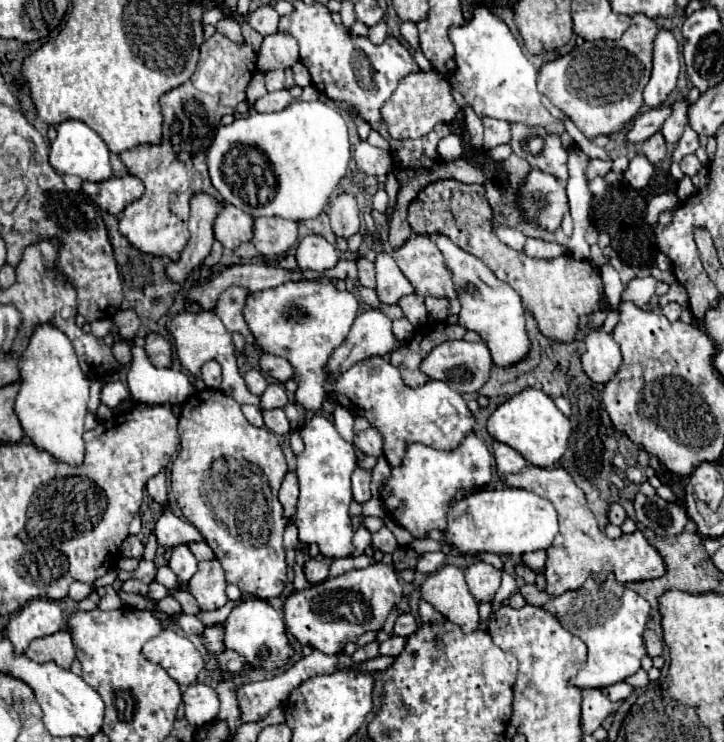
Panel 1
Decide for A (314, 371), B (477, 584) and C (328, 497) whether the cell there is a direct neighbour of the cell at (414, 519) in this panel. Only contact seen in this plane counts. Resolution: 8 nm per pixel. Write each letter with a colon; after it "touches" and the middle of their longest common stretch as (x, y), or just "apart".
A: touches (431, 445)
B: apart
C: apart

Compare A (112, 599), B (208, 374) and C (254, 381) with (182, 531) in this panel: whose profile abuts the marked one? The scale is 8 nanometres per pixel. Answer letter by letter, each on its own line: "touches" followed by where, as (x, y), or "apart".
A: apart
B: apart
C: apart

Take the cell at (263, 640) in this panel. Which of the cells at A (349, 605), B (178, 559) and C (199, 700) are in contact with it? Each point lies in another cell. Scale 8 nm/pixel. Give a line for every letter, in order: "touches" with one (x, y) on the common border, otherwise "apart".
A: touches (284, 623)
B: apart
C: apart

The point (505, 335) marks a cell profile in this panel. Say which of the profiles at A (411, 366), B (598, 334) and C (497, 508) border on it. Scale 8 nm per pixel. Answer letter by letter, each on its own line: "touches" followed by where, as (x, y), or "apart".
A: touches (462, 325)
B: apart
C: apart

